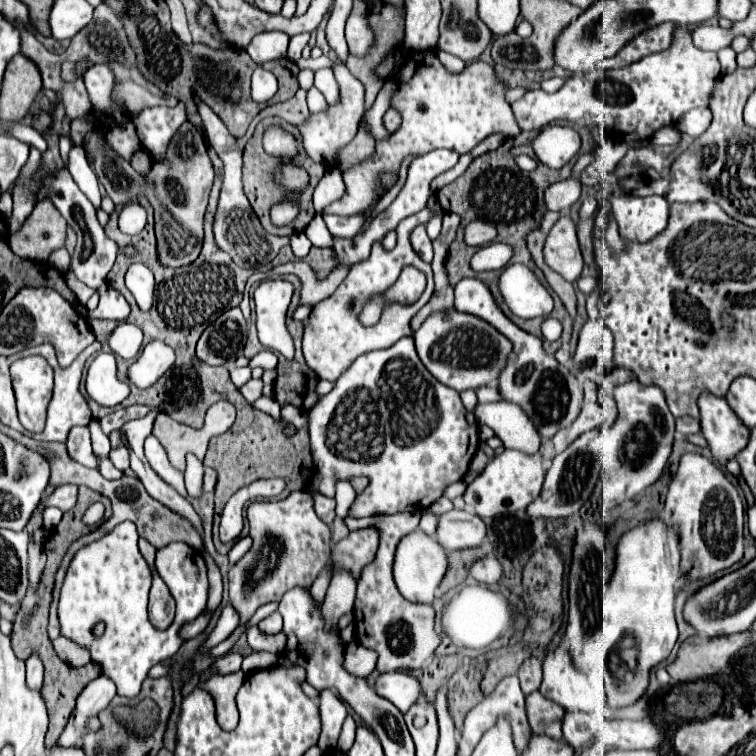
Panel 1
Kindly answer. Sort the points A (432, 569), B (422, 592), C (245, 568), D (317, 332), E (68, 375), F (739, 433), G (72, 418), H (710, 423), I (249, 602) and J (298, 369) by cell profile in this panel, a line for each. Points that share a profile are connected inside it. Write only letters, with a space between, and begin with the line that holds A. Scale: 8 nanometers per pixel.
A B
C I
D
E G
F H
J

